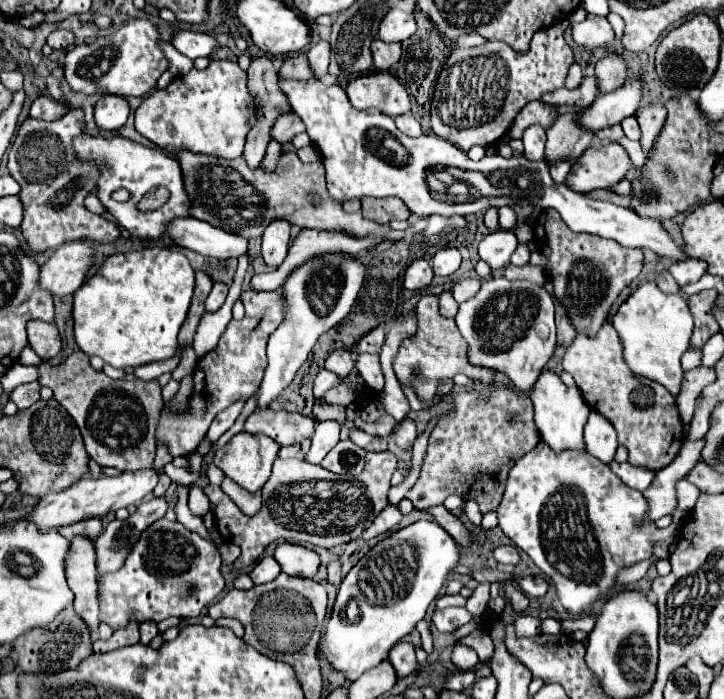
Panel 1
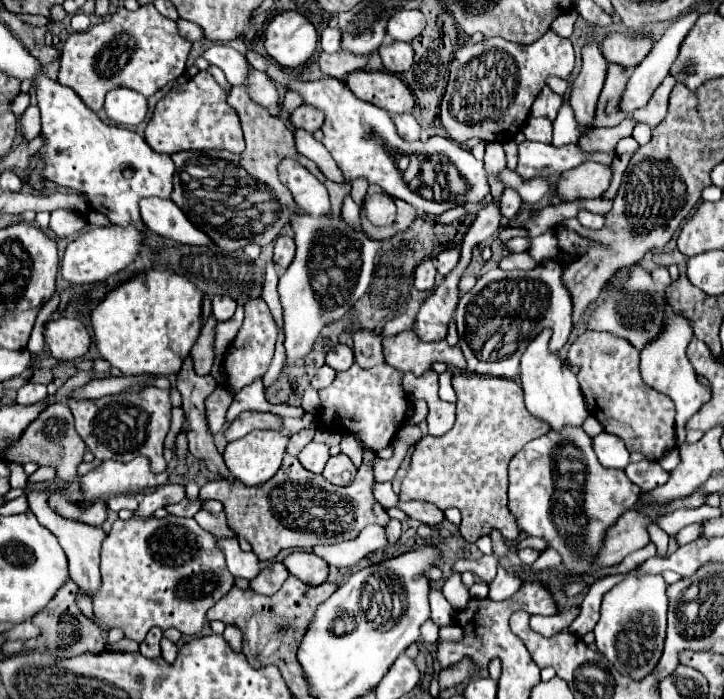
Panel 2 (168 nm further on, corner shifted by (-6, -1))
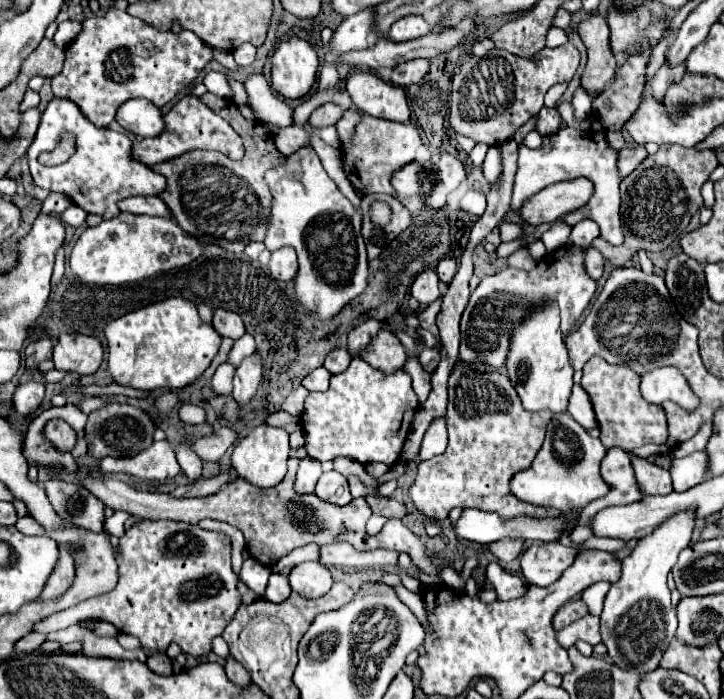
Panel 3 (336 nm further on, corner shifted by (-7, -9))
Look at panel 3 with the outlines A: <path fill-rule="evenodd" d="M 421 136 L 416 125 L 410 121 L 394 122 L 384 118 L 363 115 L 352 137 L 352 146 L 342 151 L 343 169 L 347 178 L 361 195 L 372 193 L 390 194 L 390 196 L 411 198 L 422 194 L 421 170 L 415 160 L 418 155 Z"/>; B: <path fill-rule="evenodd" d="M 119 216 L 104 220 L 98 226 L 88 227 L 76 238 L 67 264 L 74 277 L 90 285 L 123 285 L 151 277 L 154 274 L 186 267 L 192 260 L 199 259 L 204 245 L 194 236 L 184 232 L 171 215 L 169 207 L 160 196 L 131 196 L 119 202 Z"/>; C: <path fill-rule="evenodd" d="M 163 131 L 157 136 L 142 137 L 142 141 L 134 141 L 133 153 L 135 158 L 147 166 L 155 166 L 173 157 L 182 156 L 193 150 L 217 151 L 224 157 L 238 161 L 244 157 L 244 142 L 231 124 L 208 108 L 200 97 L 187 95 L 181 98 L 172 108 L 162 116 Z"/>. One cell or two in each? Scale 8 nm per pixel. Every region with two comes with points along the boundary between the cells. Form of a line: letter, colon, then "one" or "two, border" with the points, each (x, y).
A: two, border (415, 161), (408, 162), (390, 174), (389, 183), (396, 196)
B: two, border (120, 211), (136, 215), (145, 214), (172, 219)
C: one

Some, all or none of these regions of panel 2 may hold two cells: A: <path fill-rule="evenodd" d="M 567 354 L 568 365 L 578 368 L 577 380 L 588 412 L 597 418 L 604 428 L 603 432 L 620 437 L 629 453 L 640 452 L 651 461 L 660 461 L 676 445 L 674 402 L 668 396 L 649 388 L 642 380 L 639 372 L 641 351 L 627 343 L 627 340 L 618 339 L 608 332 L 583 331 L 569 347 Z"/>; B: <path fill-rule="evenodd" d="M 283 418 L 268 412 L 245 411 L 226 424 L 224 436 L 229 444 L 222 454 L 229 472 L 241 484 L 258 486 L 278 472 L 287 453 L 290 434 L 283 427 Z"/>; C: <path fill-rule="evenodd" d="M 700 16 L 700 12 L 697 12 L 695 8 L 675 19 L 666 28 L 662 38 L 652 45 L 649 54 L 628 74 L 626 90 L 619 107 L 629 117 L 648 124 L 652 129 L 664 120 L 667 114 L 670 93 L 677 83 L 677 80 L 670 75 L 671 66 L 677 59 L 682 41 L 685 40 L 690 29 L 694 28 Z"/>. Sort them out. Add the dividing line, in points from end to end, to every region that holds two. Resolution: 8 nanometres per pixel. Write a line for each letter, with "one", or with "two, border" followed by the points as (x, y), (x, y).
A: one
B: two, border (285, 430), (254, 429), (242, 437), (229, 442)
C: two, border (669, 75), (655, 88), (647, 102), (638, 108), (631, 117)

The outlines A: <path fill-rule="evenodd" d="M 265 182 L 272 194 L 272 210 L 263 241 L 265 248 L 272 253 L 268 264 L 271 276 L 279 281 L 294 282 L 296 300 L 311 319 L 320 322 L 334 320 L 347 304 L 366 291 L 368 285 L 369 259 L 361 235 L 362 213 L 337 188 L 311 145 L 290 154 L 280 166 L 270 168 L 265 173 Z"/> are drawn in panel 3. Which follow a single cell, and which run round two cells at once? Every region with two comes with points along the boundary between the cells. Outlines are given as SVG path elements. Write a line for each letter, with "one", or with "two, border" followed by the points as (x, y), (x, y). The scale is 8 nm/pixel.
A: two, border (271, 252), (286, 244), (295, 250), (297, 270), (292, 281)

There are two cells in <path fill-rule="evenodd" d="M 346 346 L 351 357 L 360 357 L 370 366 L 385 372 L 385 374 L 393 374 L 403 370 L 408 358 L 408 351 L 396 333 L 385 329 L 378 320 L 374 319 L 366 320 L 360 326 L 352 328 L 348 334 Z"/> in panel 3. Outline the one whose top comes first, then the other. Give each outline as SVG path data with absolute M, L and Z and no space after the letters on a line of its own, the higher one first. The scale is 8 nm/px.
M369 319L362 322L360 326L352 328L346 344L351 357L360 357L360 352L367 349L368 344L376 338L381 327L382 324L378 320Z
M381 327L367 349L360 352L360 358L385 374L393 374L405 367L408 351L395 332Z

